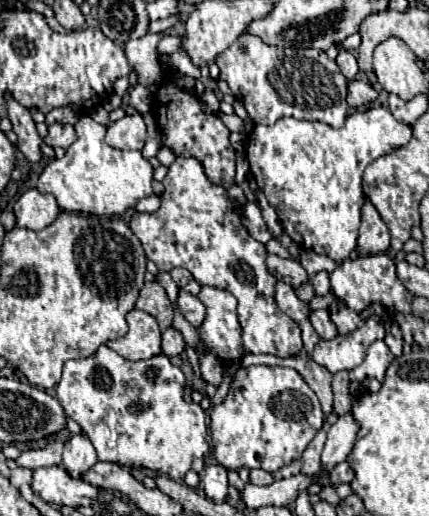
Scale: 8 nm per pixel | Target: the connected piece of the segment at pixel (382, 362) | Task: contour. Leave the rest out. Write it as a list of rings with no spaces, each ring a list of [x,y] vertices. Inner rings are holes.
[[[376,340],[374,344],[370,344],[364,362],[358,368],[350,370],[350,380],[362,382],[364,378],[376,378],[382,382],[386,368],[390,366],[392,360],[394,360],[394,354],[388,350],[384,340]]]

